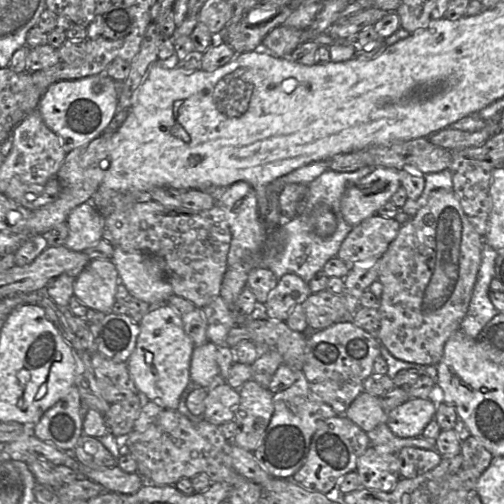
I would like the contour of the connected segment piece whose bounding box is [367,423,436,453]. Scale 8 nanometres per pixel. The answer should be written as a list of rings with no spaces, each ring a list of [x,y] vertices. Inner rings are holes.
[[[386,423],[377,426],[373,431],[367,433],[370,444],[374,447],[397,453],[404,447],[417,447],[427,450],[436,450],[436,441],[416,436],[402,438],[395,435]]]

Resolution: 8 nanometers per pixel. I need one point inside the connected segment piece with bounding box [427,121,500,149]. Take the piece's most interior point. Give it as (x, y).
(448, 138)

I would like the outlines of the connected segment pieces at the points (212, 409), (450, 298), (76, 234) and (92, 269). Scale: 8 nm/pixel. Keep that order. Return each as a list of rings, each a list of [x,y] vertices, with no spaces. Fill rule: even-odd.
[[[217,381],[208,389],[202,417],[216,426],[233,421],[239,402],[238,390],[230,387],[225,381]]]
[[[443,189],[433,191],[427,203],[419,208],[417,213],[410,217],[407,222],[400,226],[397,236],[391,242],[385,254],[381,257],[378,276],[378,280],[382,285],[382,295],[379,299],[380,330],[378,340],[395,358],[420,365],[436,366],[439,363],[443,356],[445,343],[457,330],[460,329],[461,322],[468,311],[469,303],[477,279],[477,274],[481,264],[483,244],[484,237],[474,229],[453,191],[447,191]]]
[[[85,202],[74,208],[66,220],[68,236],[65,246],[77,252],[103,240],[103,217],[91,202]]]
[[[94,259],[75,279],[73,295],[88,309],[112,313],[119,281],[111,260]]]

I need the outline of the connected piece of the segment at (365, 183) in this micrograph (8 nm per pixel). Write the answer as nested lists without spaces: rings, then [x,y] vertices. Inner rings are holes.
[[[373,168],[369,175],[350,186],[340,203],[343,219],[354,227],[374,216],[400,187],[399,171],[390,168]]]

